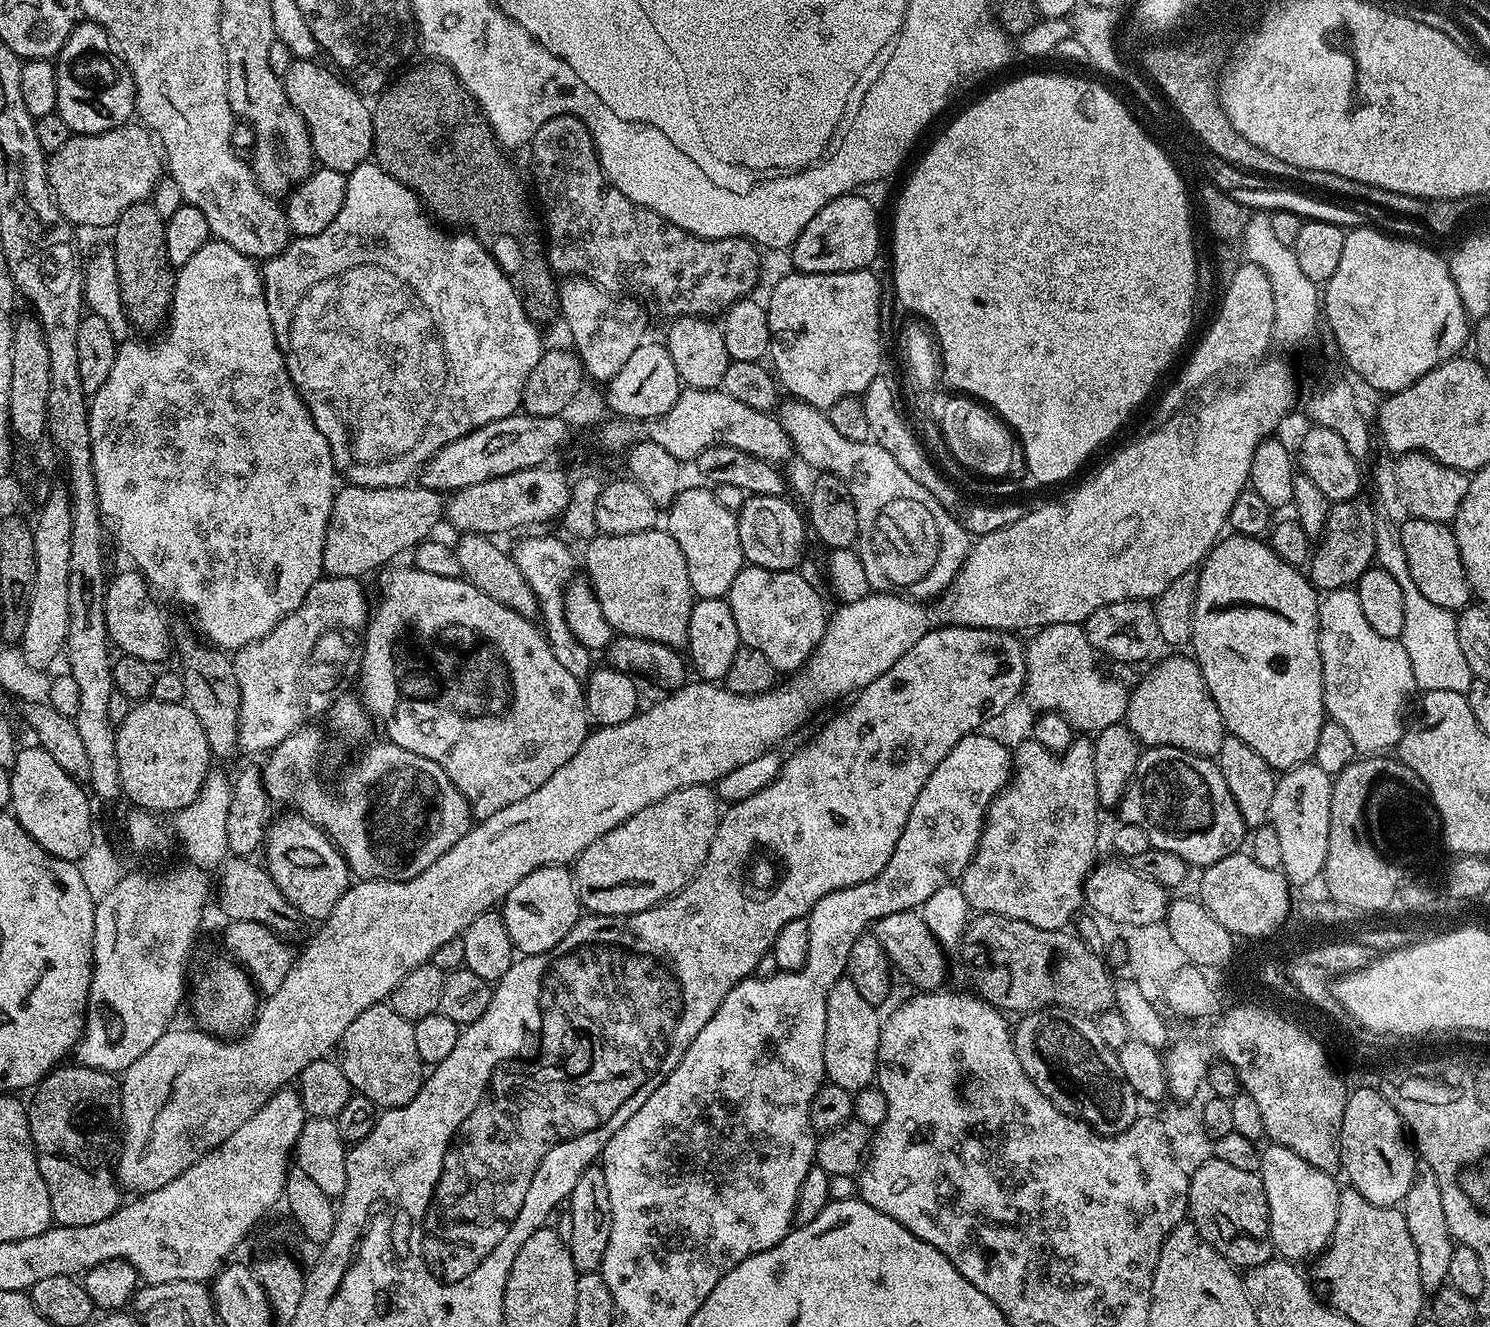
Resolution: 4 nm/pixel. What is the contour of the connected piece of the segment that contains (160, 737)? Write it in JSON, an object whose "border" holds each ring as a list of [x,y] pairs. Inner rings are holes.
{"border":[[[151,698],[133,703],[126,718],[116,729],[116,745],[118,774],[123,795],[129,796],[136,803],[133,805],[137,809],[153,814],[165,814],[164,812],[175,814],[190,806],[190,802],[194,802],[194,798],[200,796],[204,780],[214,763],[206,730],[202,730],[202,722],[198,722],[198,714],[194,714],[194,710],[190,710],[187,703],[158,702]]]}

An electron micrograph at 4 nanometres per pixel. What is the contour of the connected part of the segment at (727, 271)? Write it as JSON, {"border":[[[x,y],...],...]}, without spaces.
{"border":[[[559,116],[558,118],[550,118],[550,122],[542,122],[542,126],[538,126],[538,134],[534,134],[534,138],[530,142],[530,149],[532,148],[532,180],[536,183],[536,192],[534,188],[534,196],[538,201],[540,199],[540,204],[544,207],[544,216],[548,219],[548,230],[546,226],[546,249],[548,255],[548,264],[552,271],[556,274],[559,274],[561,277],[572,277],[572,276],[580,276],[588,279],[590,282],[597,284],[597,286],[602,289],[605,293],[608,294],[640,294],[636,292],[645,292],[648,296],[653,296],[654,299],[660,303],[660,308],[662,311],[668,315],[668,318],[675,318],[677,316],[703,316],[705,318],[716,318],[721,314],[728,311],[728,307],[731,306],[734,302],[738,302],[739,300],[751,297],[753,295],[752,292],[756,288],[756,283],[760,280],[760,255],[762,255],[761,249],[757,247],[757,245],[753,244],[751,240],[742,237],[742,236],[731,236],[730,238],[722,238],[721,240],[703,240],[700,236],[695,236],[694,234],[690,234],[686,230],[682,230],[678,226],[674,226],[669,222],[669,220],[663,220],[658,214],[654,214],[654,210],[650,210],[649,208],[643,208],[640,204],[635,204],[633,200],[630,198],[626,198],[626,194],[622,194],[622,190],[618,190],[612,184],[612,181],[608,179],[607,174],[604,173],[604,167],[600,164],[600,159],[598,158],[598,154],[596,153],[596,143],[592,141],[591,134],[588,133],[588,127],[583,124],[581,120],[578,119],[577,116]]]}

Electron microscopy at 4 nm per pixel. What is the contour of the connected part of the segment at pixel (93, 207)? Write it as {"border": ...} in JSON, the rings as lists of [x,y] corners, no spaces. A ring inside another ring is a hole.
{"border":[[[129,122],[114,130],[99,132],[97,135],[73,133],[62,149],[51,153],[47,159],[47,180],[59,212],[74,226],[90,228],[113,227],[117,218],[132,205],[145,203],[155,190],[164,174],[164,162],[158,153],[155,137],[136,122]]]}

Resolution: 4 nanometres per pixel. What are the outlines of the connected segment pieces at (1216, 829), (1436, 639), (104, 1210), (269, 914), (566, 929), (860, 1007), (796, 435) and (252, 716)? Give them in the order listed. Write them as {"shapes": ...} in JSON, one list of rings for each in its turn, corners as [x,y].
{"shapes":[[[[1148,748],[1141,755],[1136,774],[1118,805],[1119,812],[1123,823],[1142,826],[1142,830],[1146,830],[1146,838],[1153,849],[1176,854],[1196,870],[1209,868],[1231,852],[1241,851],[1246,840],[1244,819],[1230,794],[1230,786],[1226,786],[1226,778],[1222,778],[1219,764],[1215,759],[1195,756],[1177,748]]],[[[1384,514],[1377,515],[1374,522],[1374,538],[1376,539],[1375,563],[1386,574],[1391,574],[1402,586],[1404,613],[1402,634],[1399,642],[1410,658],[1410,670],[1414,670],[1414,682],[1421,693],[1434,690],[1454,690],[1465,694],[1470,690],[1473,675],[1462,655],[1462,645],[1458,642],[1457,613],[1451,608],[1437,606],[1425,598],[1422,590],[1414,586],[1414,578],[1410,578],[1410,565],[1406,563],[1406,550],[1402,550],[1400,530],[1397,521],[1392,521]]],[[[75,1062],[68,1063],[53,1068],[36,1085],[31,1093],[32,1101],[29,1099],[26,1104],[38,1170],[42,1170],[46,1190],[50,1190],[52,1219],[62,1228],[102,1222],[102,1218],[110,1218],[110,1214],[118,1211],[122,1203],[122,1188],[114,1171],[114,1144],[112,1148],[112,1132],[119,1133],[122,1128],[120,1080],[110,1072],[83,1068]]],[[[229,855],[219,865],[220,872],[220,908],[228,915],[229,921],[241,920],[242,922],[258,922],[266,926],[277,936],[292,938],[300,928],[302,917],[300,911],[292,905],[278,890],[274,878],[270,878],[267,867],[263,863],[247,856]]],[[[555,864],[526,874],[526,878],[522,878],[522,882],[518,882],[518,886],[514,886],[514,890],[510,890],[510,894],[502,901],[502,915],[504,925],[512,939],[512,947],[517,953],[537,956],[554,950],[554,946],[558,946],[558,942],[562,942],[562,938],[570,934],[570,930],[582,915],[580,895],[576,893],[573,873],[567,867]]],[[[842,978],[830,990],[830,994],[826,998],[826,1038],[824,1039],[824,1075],[827,1083],[834,1086],[842,1086],[842,1090],[851,1092],[853,1094],[861,1092],[863,1088],[869,1087],[876,1078],[876,1063],[878,1062],[878,1042],[880,1041],[880,1026],[882,1023],[882,1016],[879,1016],[877,1005],[866,1002],[866,998],[862,998],[862,994],[858,994],[858,989],[854,987],[854,982],[847,978]]],[[[788,398],[779,405],[778,419],[780,425],[786,430],[786,434],[790,438],[792,447],[797,457],[801,456],[806,463],[812,468],[817,468],[815,471],[820,474],[831,474],[842,478],[842,482],[846,482],[846,486],[850,490],[850,498],[854,498],[854,510],[858,514],[858,551],[862,566],[866,566],[866,578],[868,579],[869,589],[878,592],[894,592],[902,596],[909,597],[921,602],[931,601],[933,598],[939,597],[941,592],[952,585],[952,579],[958,574],[958,570],[964,565],[964,559],[968,556],[970,547],[970,533],[952,517],[949,512],[942,507],[938,502],[938,498],[934,498],[934,494],[930,494],[930,490],[926,490],[926,486],[918,486],[918,482],[914,482],[914,478],[910,478],[910,474],[906,474],[906,470],[902,470],[902,466],[898,466],[898,462],[894,462],[894,458],[887,450],[882,450],[882,446],[878,446],[871,439],[866,440],[851,440],[845,438],[834,425],[830,423],[827,411],[810,406],[806,402],[795,398]]],[[[325,575],[314,586],[310,586],[310,594],[270,634],[266,634],[258,642],[247,644],[235,653],[232,665],[234,674],[238,674],[238,690],[240,691],[240,721],[238,722],[239,747],[248,752],[267,754],[282,743],[290,734],[294,734],[305,726],[311,725],[315,716],[329,711],[333,700],[341,691],[340,683],[344,676],[357,671],[357,645],[361,643],[362,633],[370,615],[370,600],[364,593],[359,579],[354,576]]]]}

